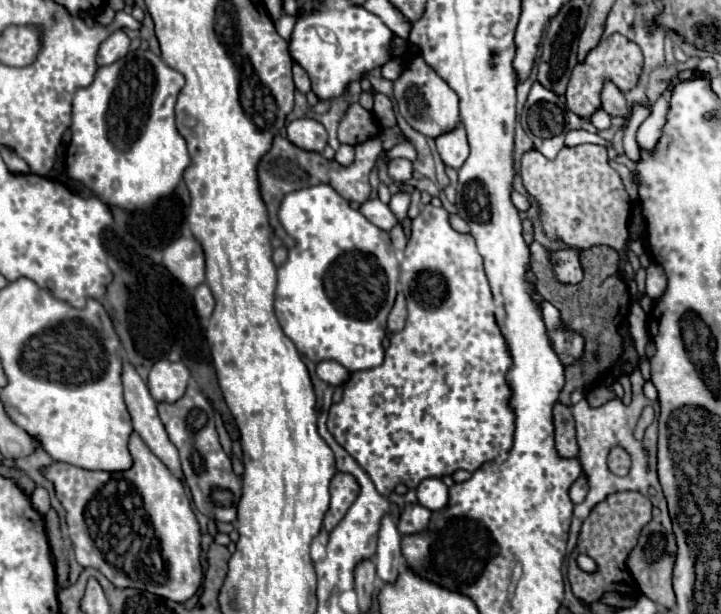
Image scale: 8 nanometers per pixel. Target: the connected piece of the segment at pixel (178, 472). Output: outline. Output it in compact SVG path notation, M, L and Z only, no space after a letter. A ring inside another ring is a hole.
M124 364L122 380L124 380L124 398L128 412L132 416L134 432L144 440L144 444L166 464L166 468L178 480L184 480L178 450L168 438L168 432L156 410L156 400L150 396L148 386L142 382L138 372L130 364Z

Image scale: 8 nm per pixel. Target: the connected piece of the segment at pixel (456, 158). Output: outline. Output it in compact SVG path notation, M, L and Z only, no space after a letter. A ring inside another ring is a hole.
M458 124L454 130L440 134L436 138L436 148L438 148L444 164L458 170L464 164L464 160L468 158L468 140L466 140L464 126Z

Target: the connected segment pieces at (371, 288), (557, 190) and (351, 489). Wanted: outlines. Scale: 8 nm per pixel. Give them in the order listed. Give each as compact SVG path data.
M326 184L286 194L278 218L296 240L296 246L288 252L288 260L278 268L274 310L284 334L294 342L300 354L314 362L336 360L350 372L380 366L384 358L382 340L386 336L386 318L398 294L398 258L388 232L368 222Z
M582 144L576 148L562 148L554 160L544 158L538 150L530 150L522 156L520 176L530 196L540 204L544 232L570 246L568 250L552 252L554 272L560 282L574 284L582 280L582 266L578 262L580 250L596 244L606 244L614 250L622 250L626 246L630 198L618 172L610 168L604 146Z
M336 472L330 482L330 508L324 516L324 528L330 532L346 514L346 510L354 504L356 496L360 494L360 484L352 474Z

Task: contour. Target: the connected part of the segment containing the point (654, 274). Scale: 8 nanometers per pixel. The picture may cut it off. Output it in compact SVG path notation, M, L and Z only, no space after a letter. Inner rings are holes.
M650 264L646 270L646 294L650 300L662 298L666 290L666 274L660 264Z

